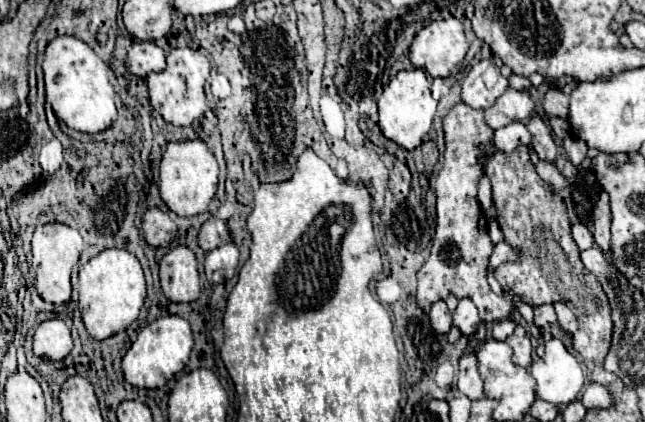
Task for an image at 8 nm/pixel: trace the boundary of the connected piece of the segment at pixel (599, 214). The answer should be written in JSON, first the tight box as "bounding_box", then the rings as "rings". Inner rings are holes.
{"bounding_box":[594,191,610,254],"rings":[[[602,191],[596,206],[594,206],[594,242],[598,248],[608,254],[610,250],[610,206],[608,206],[608,194]]]}

